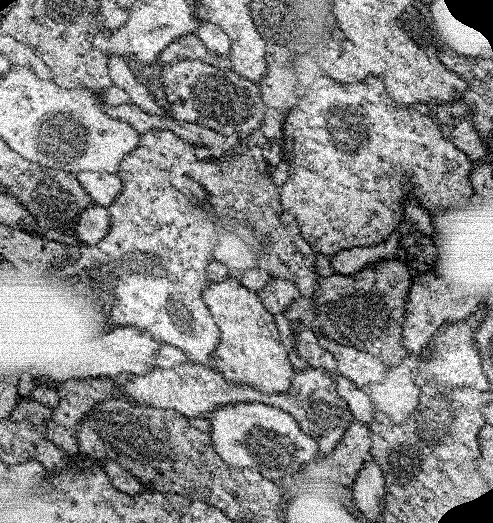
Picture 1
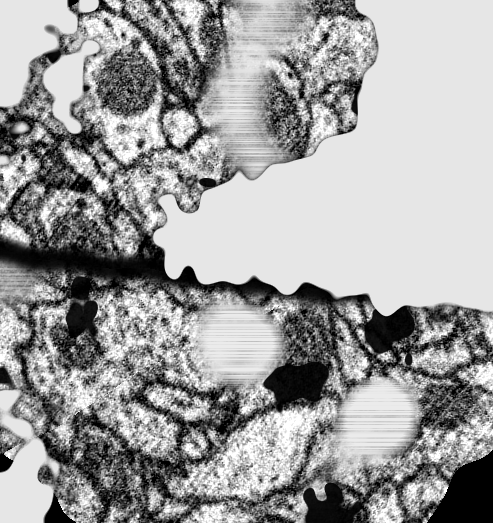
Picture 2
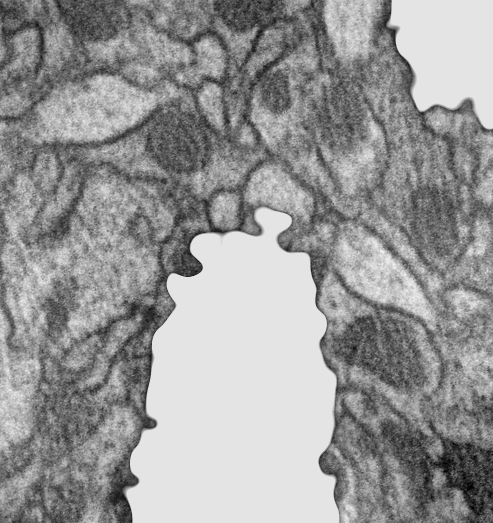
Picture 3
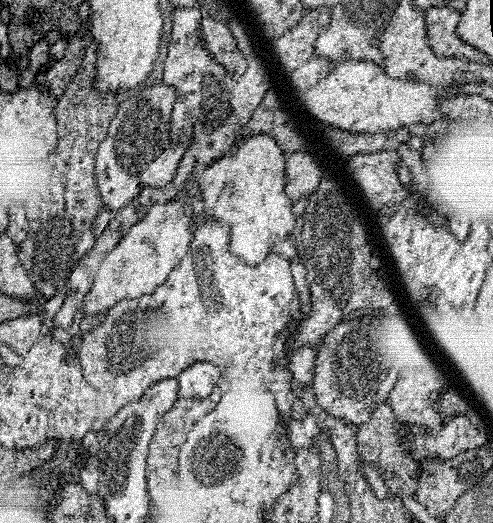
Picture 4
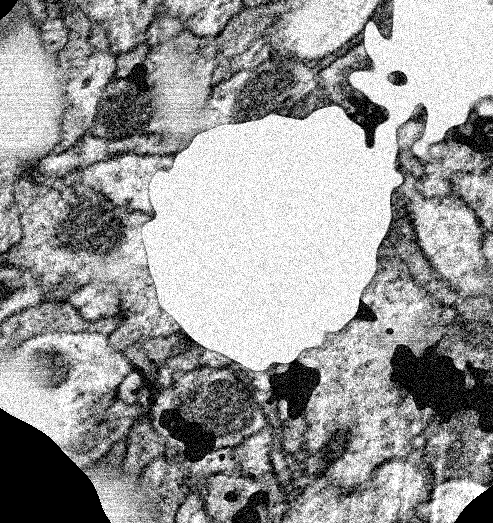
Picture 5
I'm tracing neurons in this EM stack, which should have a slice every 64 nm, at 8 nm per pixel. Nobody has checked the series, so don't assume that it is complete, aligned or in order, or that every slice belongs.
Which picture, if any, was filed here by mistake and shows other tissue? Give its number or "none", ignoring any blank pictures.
none

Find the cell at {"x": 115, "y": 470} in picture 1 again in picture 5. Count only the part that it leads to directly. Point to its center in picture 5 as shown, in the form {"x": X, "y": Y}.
{"x": 164, "y": 27}

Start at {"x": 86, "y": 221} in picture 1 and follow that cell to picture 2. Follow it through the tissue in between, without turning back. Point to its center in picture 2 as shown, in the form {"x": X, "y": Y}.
{"x": 200, "y": 22}

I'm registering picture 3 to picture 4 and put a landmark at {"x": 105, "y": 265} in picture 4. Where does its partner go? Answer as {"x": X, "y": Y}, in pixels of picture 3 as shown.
{"x": 409, "y": 274}

